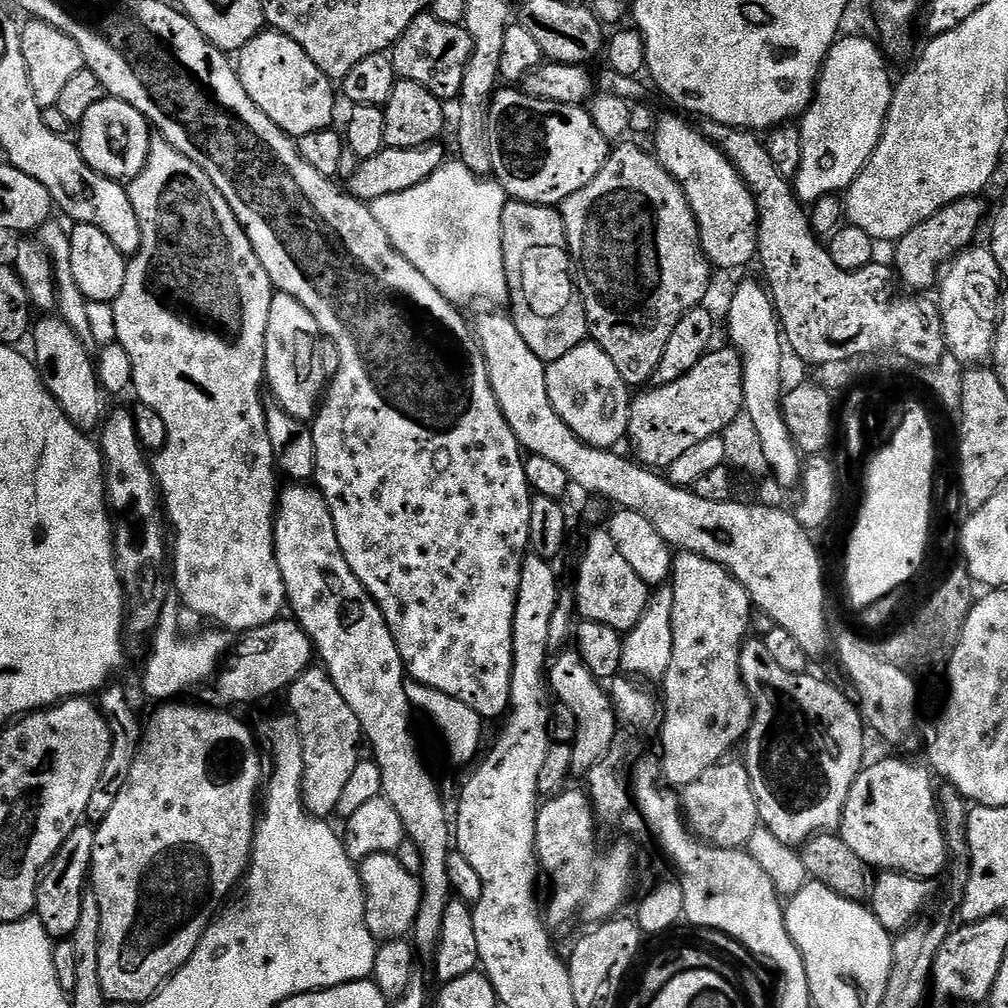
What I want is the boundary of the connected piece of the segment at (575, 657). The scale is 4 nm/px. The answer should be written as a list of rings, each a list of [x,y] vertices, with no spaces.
[[[575,650],[564,651],[568,652],[562,653],[556,661],[553,659],[547,665],[548,687],[558,704],[558,699],[560,699],[561,706],[576,719],[576,733],[570,737],[572,745],[571,771],[586,774],[595,766],[596,761],[604,757],[612,748],[617,739],[618,721],[605,685],[597,680],[594,674],[590,674],[586,662],[582,662],[582,658]]]

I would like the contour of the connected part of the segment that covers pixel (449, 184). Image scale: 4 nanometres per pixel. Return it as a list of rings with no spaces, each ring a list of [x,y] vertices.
[[[446,162],[426,182],[414,186],[410,190],[402,190],[398,194],[386,194],[386,198],[378,198],[371,201],[370,207],[374,218],[378,218],[378,226],[386,230],[386,238],[390,238],[393,248],[397,248],[404,257],[413,264],[422,274],[426,274],[426,282],[433,284],[441,294],[457,305],[465,306],[471,300],[489,300],[489,305],[500,306],[508,300],[508,283],[506,282],[506,266],[504,265],[504,255],[502,254],[502,210],[508,205],[510,197],[499,180],[495,178],[485,178],[474,175],[466,165],[459,162]]]

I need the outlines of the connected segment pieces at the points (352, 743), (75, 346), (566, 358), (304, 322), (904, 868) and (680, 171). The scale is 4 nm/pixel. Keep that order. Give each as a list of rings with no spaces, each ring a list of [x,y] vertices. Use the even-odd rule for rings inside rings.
[[[313,666],[308,668],[303,674],[286,689],[288,696],[287,711],[291,713],[296,721],[296,730],[300,734],[300,745],[302,746],[302,782],[300,783],[300,797],[304,803],[304,809],[311,816],[328,818],[335,813],[336,807],[348,779],[352,776],[354,766],[362,758],[360,752],[360,740],[362,744],[362,733],[358,714],[346,706],[346,698],[338,694],[338,686],[328,677],[327,671],[323,667]]]
[[[44,314],[31,329],[31,340],[32,348],[36,351],[34,363],[40,369],[40,377],[44,379],[44,385],[48,387],[58,406],[62,406],[66,418],[70,418],[70,422],[81,432],[95,433],[106,416],[106,393],[96,377],[93,357],[88,354],[78,335],[59,315]]]
[[[585,342],[570,350],[570,354],[562,354],[562,358],[551,361],[547,369],[546,386],[558,418],[562,418],[582,442],[595,448],[615,449],[628,426],[630,400],[624,397],[625,389],[621,387],[614,362],[610,362],[597,344]]]
[[[276,292],[270,302],[270,323],[266,326],[266,384],[271,395],[283,406],[286,414],[308,422],[315,417],[326,392],[322,362],[318,362],[318,342],[322,333],[314,314],[285,292]]]
[[[880,760],[877,764],[869,763],[852,784],[840,819],[838,834],[869,869],[936,878],[943,870],[944,863],[947,860],[949,863],[950,851],[940,823],[940,813],[937,811],[937,793],[934,791],[934,785],[932,786],[933,777],[925,772],[918,765],[907,764],[904,760]]]
[[[661,115],[657,119],[654,133],[654,139],[656,139],[654,155],[659,160],[660,165],[682,186],[682,190],[690,202],[690,210],[698,222],[700,245],[709,264],[716,270],[720,270],[720,268],[744,268],[748,263],[753,263],[756,260],[756,243],[760,229],[760,219],[752,191],[748,188],[747,182],[740,177],[738,170],[730,162],[726,153],[717,144],[713,144],[699,127],[691,128],[683,120],[685,117],[680,116]]]

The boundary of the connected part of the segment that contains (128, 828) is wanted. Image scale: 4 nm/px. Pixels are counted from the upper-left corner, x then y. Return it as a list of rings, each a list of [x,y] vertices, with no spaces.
[[[164,702],[157,707],[160,709],[153,714],[148,728],[146,724],[143,729],[140,746],[136,750],[136,761],[130,770],[130,778],[124,782],[122,794],[118,794],[110,814],[106,814],[104,821],[95,825],[90,890],[98,898],[98,906],[102,910],[98,978],[102,978],[104,997],[113,1005],[126,1002],[129,1006],[142,1006],[164,987],[165,982],[194,954],[198,942],[204,936],[204,931],[216,919],[222,905],[229,899],[227,896],[245,879],[252,858],[252,843],[256,837],[258,823],[258,797],[261,795],[262,781],[266,776],[266,768],[260,765],[260,752],[256,749],[256,740],[252,737],[251,730],[238,717],[228,713],[231,711],[221,710],[216,706],[203,708],[200,704],[180,703],[184,702]]]

